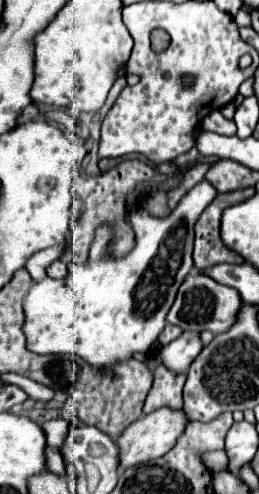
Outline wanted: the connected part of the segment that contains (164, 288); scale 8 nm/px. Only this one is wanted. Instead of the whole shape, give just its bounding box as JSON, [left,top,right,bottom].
[23,180,217,370]

